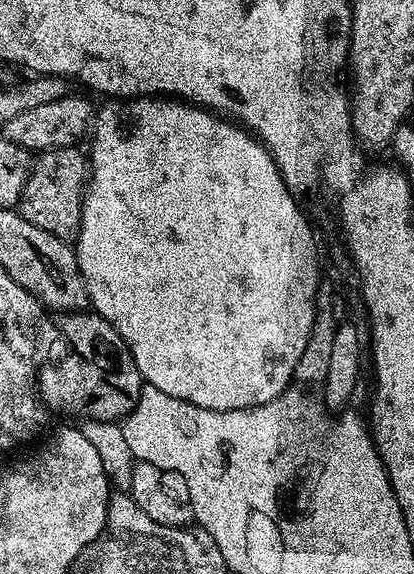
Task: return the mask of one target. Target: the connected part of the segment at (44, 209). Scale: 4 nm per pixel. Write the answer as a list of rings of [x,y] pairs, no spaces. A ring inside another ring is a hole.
[[[78,148],[48,149],[38,154],[39,162],[30,166],[27,181],[23,184],[23,195],[17,202],[17,212],[33,227],[41,227],[41,231],[49,231],[49,235],[70,242],[78,234],[79,221],[83,218],[83,194],[89,180],[89,161],[86,156],[79,154]]]

